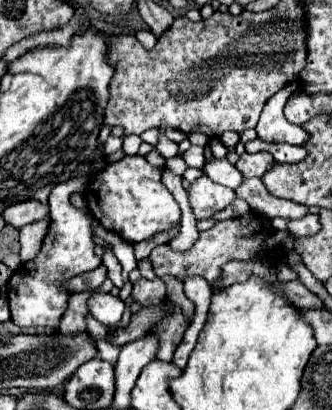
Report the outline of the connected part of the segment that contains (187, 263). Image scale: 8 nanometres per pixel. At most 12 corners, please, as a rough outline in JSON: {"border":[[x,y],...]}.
{"border":[[266,216],[216,222],[188,252],[156,246],[158,278],[202,276],[212,284],[230,260],[258,260],[274,252]]}

